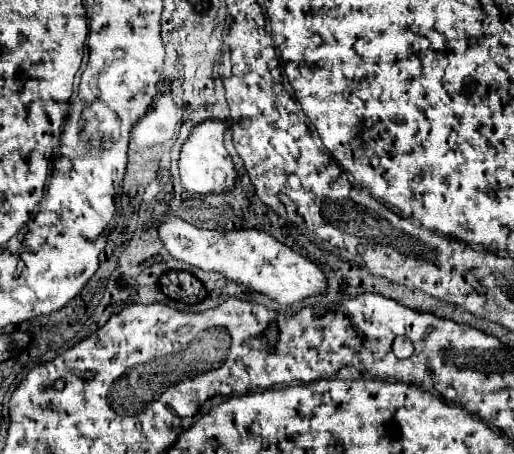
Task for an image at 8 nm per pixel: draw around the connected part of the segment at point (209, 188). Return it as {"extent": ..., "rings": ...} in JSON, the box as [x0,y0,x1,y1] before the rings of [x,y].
{"extent":[179,120,237,194],"rings":[[[207,120],[191,132],[187,144],[181,150],[181,158],[179,158],[181,182],[187,192],[191,192],[191,194],[225,194],[235,188],[237,170],[235,170],[235,164],[233,164],[229,152],[223,146],[223,134],[225,134],[225,124],[217,122],[217,120]]]}

